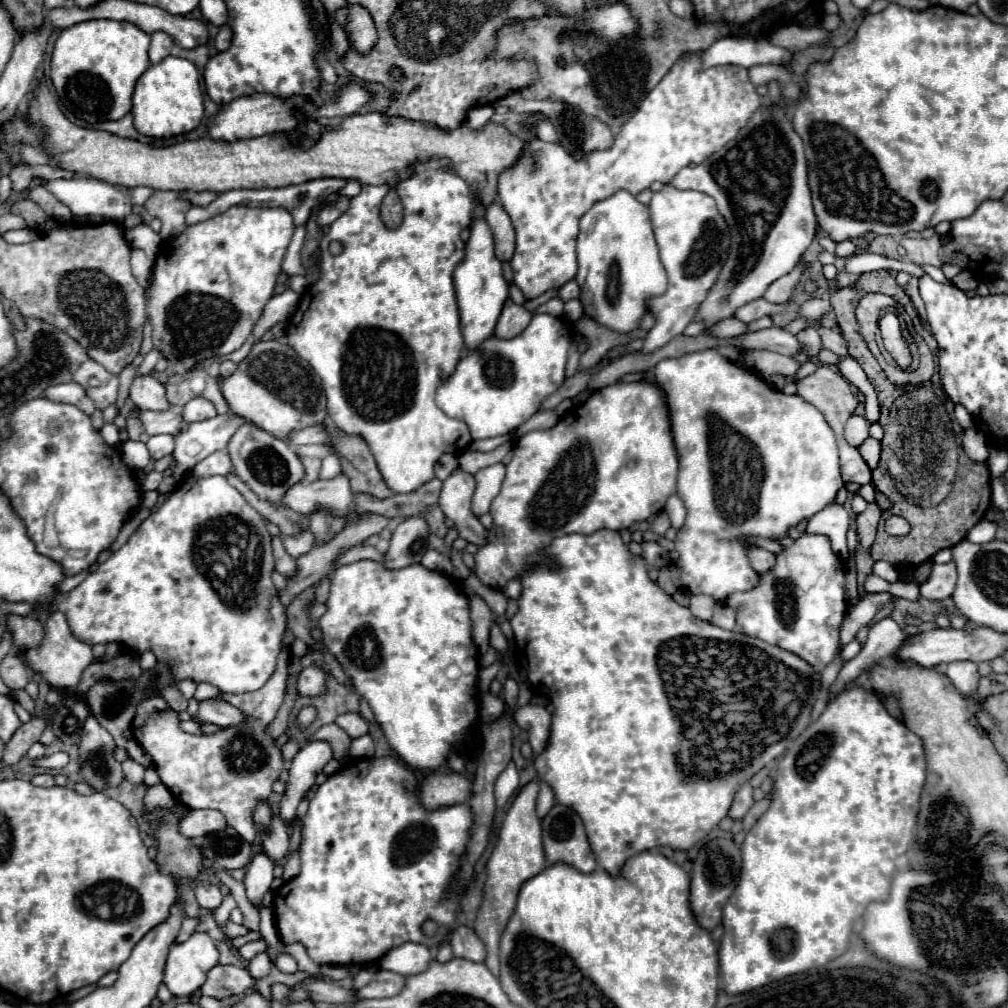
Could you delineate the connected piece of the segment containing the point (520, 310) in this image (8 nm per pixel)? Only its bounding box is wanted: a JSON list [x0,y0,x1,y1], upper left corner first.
[495,299,533,339]

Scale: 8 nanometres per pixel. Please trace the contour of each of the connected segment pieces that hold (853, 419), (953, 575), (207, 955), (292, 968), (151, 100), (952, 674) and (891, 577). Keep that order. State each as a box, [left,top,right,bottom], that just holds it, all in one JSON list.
[[845,415,869,447],[921,563,957,601],[163,931,219,997],[275,953,297,973],[131,57,205,139],[947,661,979,703],[873,561,895,583]]

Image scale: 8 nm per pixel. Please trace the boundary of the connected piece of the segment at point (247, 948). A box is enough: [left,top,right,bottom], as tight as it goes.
[239,938,265,960]

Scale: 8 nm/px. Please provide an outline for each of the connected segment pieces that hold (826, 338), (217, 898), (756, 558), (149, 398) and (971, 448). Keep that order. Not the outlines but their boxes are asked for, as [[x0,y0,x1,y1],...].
[[819,327,847,357],[195,885,223,911],[747,545,775,573],[129,375,169,409],[963,427,989,461]]

